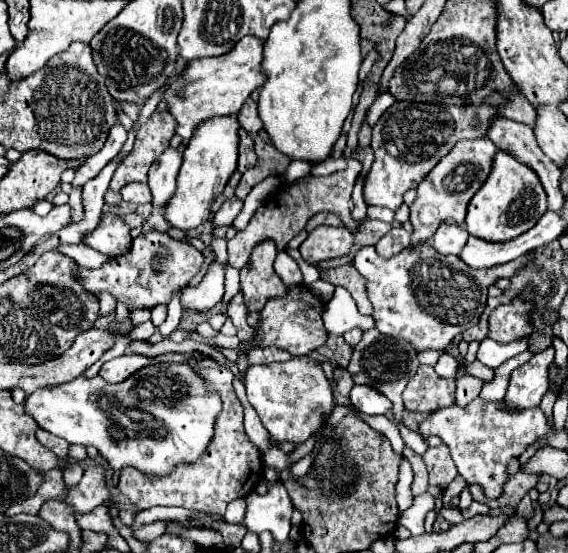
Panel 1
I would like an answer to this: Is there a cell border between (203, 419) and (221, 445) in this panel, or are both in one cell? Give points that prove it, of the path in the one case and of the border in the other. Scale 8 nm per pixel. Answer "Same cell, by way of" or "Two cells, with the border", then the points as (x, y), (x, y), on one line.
Two cells, with the border (198, 460), (200, 456), (204, 455), (204, 452), (206, 452), (207, 447), (209, 447), (215, 436), (215, 423), (220, 412), (223, 410), (220, 397)

